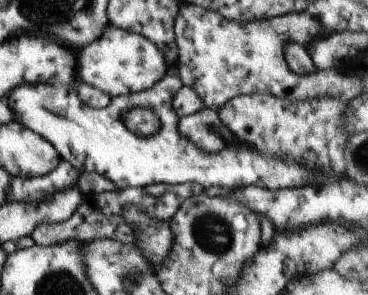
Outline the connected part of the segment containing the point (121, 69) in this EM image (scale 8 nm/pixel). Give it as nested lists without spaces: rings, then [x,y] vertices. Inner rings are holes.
[[[109,23],[98,40],[77,50],[75,60],[75,74],[80,76],[77,82],[95,87],[111,98],[131,93],[137,94],[152,87],[164,76],[167,68],[163,55],[155,45],[150,43],[150,40]]]

